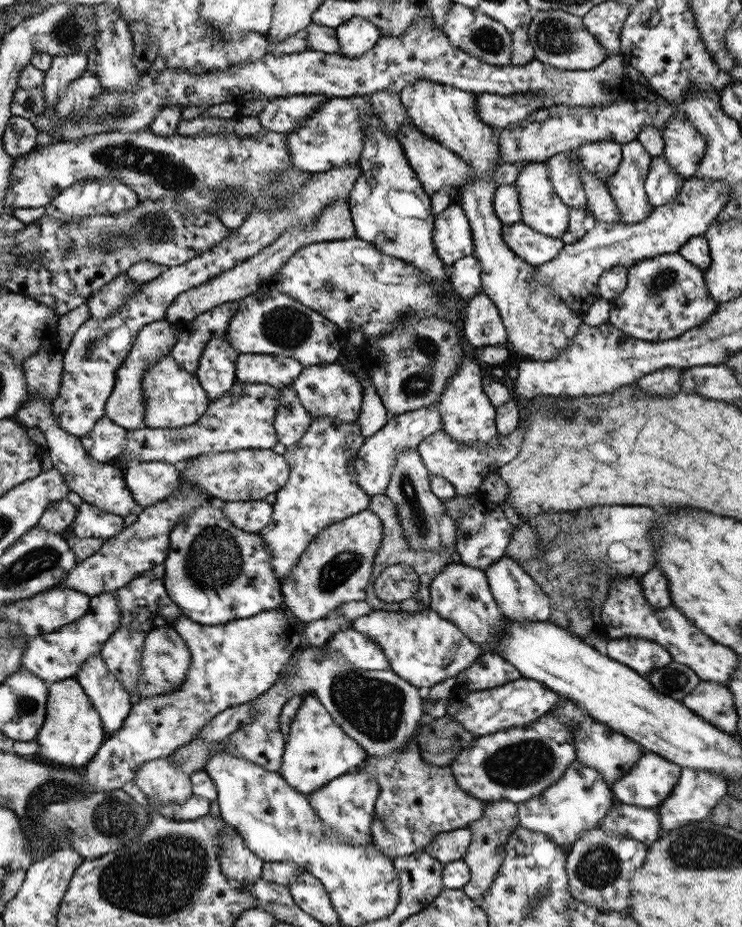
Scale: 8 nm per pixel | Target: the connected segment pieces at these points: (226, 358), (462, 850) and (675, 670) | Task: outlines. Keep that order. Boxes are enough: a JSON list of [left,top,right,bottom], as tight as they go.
[[196,334,239,401],[424,827,472,864],[646,661,701,701]]

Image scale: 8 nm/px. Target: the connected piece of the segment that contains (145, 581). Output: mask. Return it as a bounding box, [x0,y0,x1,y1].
[113,571,183,630]

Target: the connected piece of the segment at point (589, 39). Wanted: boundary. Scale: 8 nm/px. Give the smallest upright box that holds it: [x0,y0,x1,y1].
[528,10,609,71]

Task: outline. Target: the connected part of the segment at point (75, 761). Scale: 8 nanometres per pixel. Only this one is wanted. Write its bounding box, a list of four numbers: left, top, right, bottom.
[35,677,104,770]

